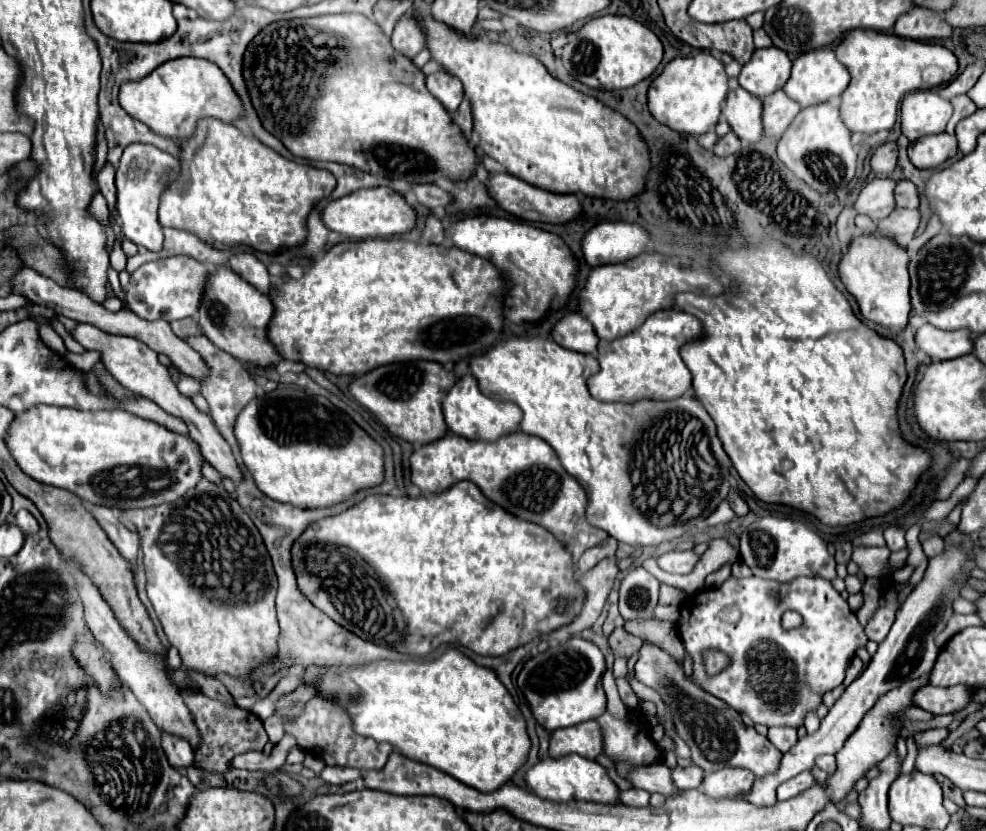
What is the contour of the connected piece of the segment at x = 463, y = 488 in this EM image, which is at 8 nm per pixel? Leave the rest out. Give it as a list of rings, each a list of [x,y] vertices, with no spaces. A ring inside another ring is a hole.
[[[460,481],[444,493],[432,497],[418,497],[418,499],[394,497],[394,495],[378,495],[378,497],[370,495],[362,503],[350,507],[348,511],[336,517],[328,517],[312,523],[312,527],[306,529],[304,535],[300,535],[300,539],[292,547],[292,565],[298,577],[298,587],[304,591],[304,595],[308,595],[308,599],[312,599],[312,603],[316,603],[316,607],[320,607],[338,625],[346,627],[348,631],[356,633],[362,639],[374,641],[376,645],[392,647],[398,653],[408,653],[416,657],[436,651],[442,643],[462,645],[478,655],[490,655],[490,657],[506,655],[508,651],[526,645],[540,635],[552,633],[572,623],[580,615],[586,599],[584,587],[580,587],[580,583],[574,579],[574,561],[568,549],[564,549],[564,545],[544,527],[518,519],[516,515],[510,515],[506,509],[486,499],[472,481]]]

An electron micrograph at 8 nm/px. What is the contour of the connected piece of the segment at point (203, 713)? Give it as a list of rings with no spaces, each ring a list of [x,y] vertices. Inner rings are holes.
[[[182,691],[184,703],[186,707],[192,711],[196,725],[200,729],[200,737],[202,737],[202,745],[196,751],[196,767],[202,767],[206,771],[224,771],[230,767],[230,761],[244,751],[250,749],[264,749],[264,745],[268,743],[268,735],[262,727],[262,721],[252,715],[246,709],[240,707],[220,707],[220,703],[216,703],[214,699],[208,699],[202,693],[194,693],[194,691]]]

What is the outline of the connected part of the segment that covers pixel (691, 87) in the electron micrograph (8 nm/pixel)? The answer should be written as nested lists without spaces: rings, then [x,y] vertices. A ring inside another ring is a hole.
[[[698,53],[694,57],[676,57],[650,83],[648,109],[656,121],[672,127],[674,131],[702,135],[718,123],[726,93],[728,75],[724,73],[722,61],[718,61],[710,53]]]

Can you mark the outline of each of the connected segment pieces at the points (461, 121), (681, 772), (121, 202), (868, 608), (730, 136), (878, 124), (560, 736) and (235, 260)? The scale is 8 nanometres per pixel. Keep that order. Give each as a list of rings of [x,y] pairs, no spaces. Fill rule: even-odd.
[[[464,99],[462,103],[460,103],[460,107],[452,113],[452,119],[456,121],[456,125],[470,137],[470,133],[472,133],[472,105],[470,105],[470,101],[468,99]]]
[[[688,765],[688,767],[676,767],[672,769],[672,779],[678,789],[698,789],[704,779],[704,771],[698,765]]]
[[[134,143],[124,149],[120,165],[116,167],[116,189],[118,189],[116,209],[126,239],[148,251],[158,253],[162,249],[164,235],[162,235],[162,225],[158,223],[160,195],[164,193],[164,189],[168,189],[168,185],[174,179],[178,179],[178,175],[180,175],[180,161],[170,153],[160,151],[154,145]]]
[[[866,579],[866,585],[864,585],[862,593],[864,593],[864,605],[862,605],[862,609],[860,609],[856,615],[858,615],[860,623],[864,625],[864,623],[868,623],[872,611],[876,611],[878,593],[880,593],[880,589],[878,589],[878,579]]]
[[[732,131],[726,133],[724,137],[720,137],[714,145],[714,153],[718,157],[728,157],[728,155],[734,155],[738,151],[740,151],[740,139]]]
[[[850,31],[836,47],[836,57],[852,77],[850,85],[842,93],[840,117],[850,131],[866,135],[894,127],[898,105],[906,93],[940,87],[948,83],[958,71],[958,61],[946,47],[878,31]],[[928,69],[938,69],[934,71],[938,75],[926,75]]]
[[[586,721],[574,727],[556,729],[550,739],[550,757],[562,759],[566,755],[582,755],[586,759],[596,759],[604,753],[602,733],[596,721]]]
[[[238,253],[230,261],[230,267],[236,275],[240,275],[244,281],[248,281],[252,287],[256,287],[262,293],[270,291],[270,275],[264,263],[260,263],[254,255],[250,253]]]

